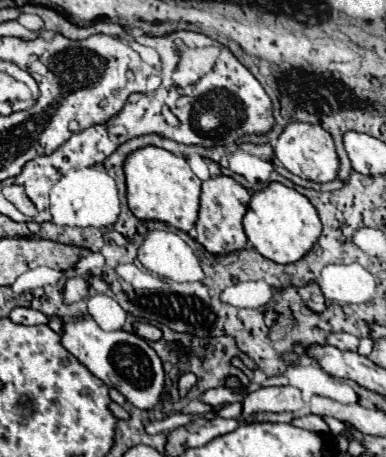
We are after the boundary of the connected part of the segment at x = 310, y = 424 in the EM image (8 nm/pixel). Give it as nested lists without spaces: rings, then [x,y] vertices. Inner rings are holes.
[[[310,414],[310,416],[304,416],[304,418],[296,418],[296,420],[292,420],[290,424],[294,424],[294,426],[298,426],[298,428],[306,428],[306,430],[312,430],[312,432],[318,432],[318,434],[330,434],[330,430],[328,430],[328,424],[320,418],[320,416],[314,416],[314,414]]]

